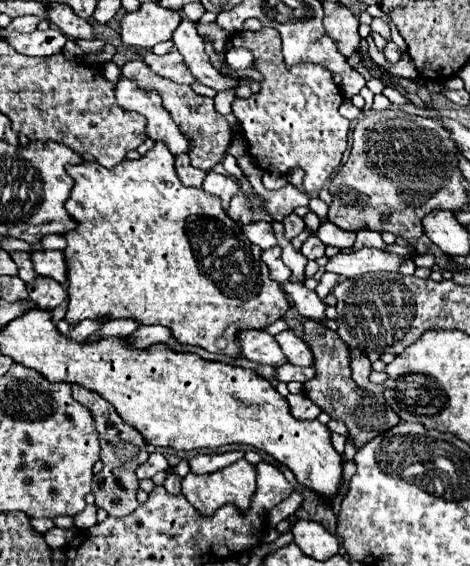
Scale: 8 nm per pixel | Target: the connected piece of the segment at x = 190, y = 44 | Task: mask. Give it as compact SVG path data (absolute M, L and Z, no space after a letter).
M183 18L183 22L177 26L177 30L173 32L173 44L175 48L181 52L181 56L185 58L185 64L189 66L189 70L193 72L193 76L197 76L197 80L217 92L223 90L237 90L239 82L233 78L223 76L217 68L213 68L209 56L205 54L203 48L203 38L197 34L195 24L189 22L187 18Z

